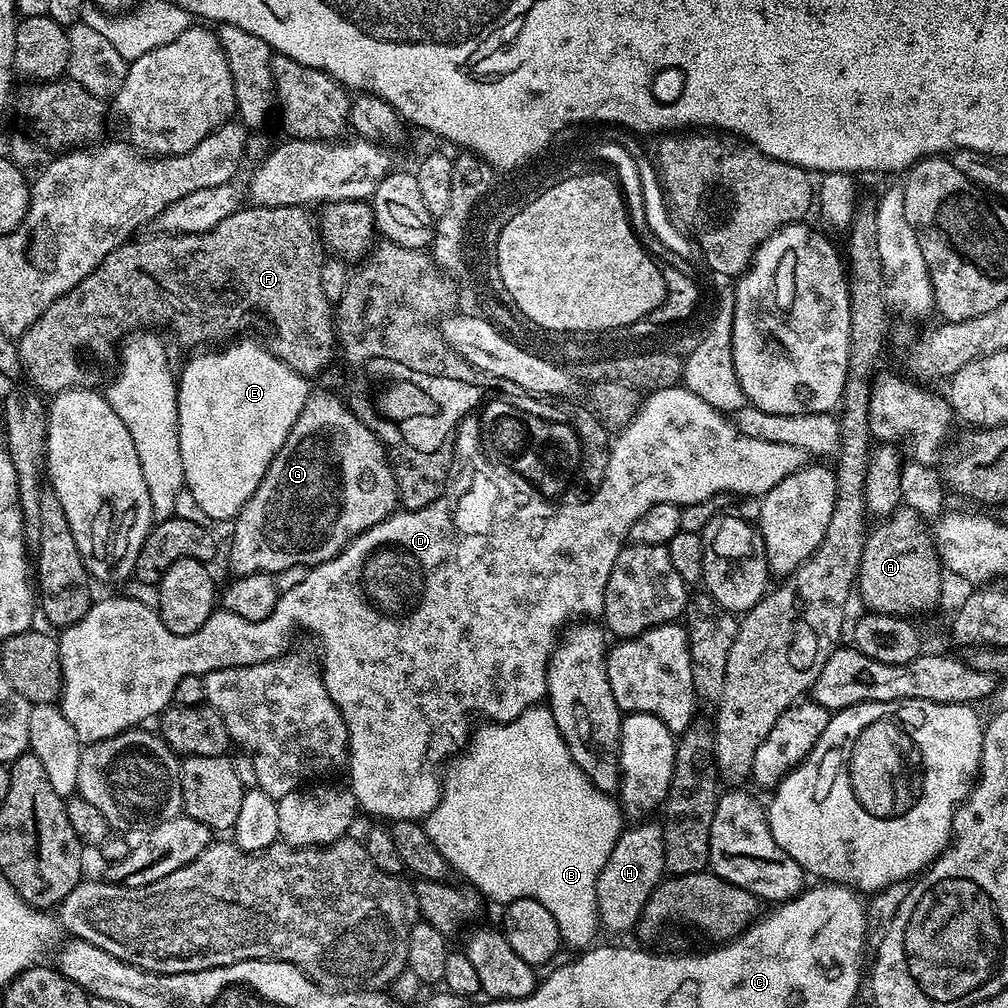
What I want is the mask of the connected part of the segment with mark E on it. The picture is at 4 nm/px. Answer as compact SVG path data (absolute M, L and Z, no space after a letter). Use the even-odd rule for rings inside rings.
M239 340L219 350L197 351L200 353L190 357L184 369L178 372L178 438L184 482L187 491L192 492L194 501L204 508L212 522L217 516L225 516L228 522L235 521L252 493L258 490L260 477L266 474L270 461L276 457L278 450L282 450L284 437L290 434L292 422L298 418L310 395L309 381L301 378L290 366L279 363L263 343Z

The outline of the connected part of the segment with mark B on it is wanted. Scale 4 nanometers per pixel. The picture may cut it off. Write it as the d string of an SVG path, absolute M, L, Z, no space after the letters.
M537 706L528 708L518 718L514 718L505 724L488 722L483 725L485 728L477 727L471 733L470 739L466 745L464 757L453 759L452 776L445 775L442 780L442 791L440 801L436 809L426 818L426 827L430 834L430 842L438 846L438 850L446 858L449 869L461 872L465 876L467 883L480 893L481 897L497 900L500 906L505 906L516 899L536 899L542 905L546 906L554 916L554 921L558 924L560 939L565 945L576 950L584 950L593 943L592 940L598 933L598 917L596 914L596 883L598 874L602 866L606 866L606 858L610 858L610 850L614 850L616 841L620 839L622 831L622 809L615 799L609 793L598 790L582 774L582 770L574 762L574 758L568 749L568 743L562 738L558 726L554 722L554 714L551 708L547 706Z

